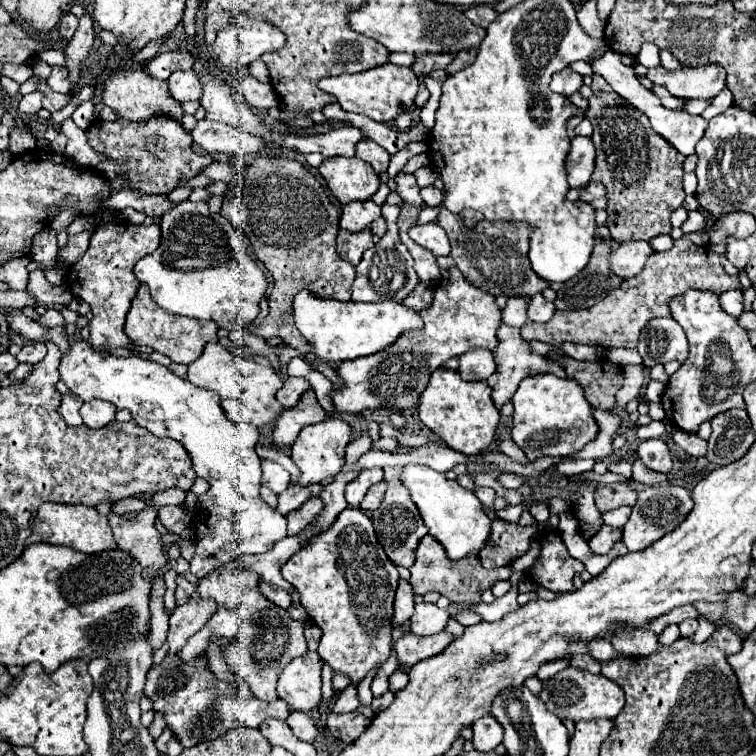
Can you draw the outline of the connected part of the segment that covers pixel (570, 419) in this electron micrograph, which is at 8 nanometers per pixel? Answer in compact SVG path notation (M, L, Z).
M552 374L528 376L520 382L512 402L514 416L510 424L510 436L530 460L540 456L574 454L598 434L598 426L592 418L588 400L574 380L562 380Z

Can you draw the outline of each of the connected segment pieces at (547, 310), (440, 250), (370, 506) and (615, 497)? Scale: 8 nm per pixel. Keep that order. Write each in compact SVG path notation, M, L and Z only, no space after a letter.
M536 294L530 298L528 304L528 318L534 322L548 322L556 312L554 302L548 302L542 294Z
M418 224L418 226L410 228L408 234L416 244L430 250L434 256L448 256L450 254L448 236L438 224Z
M384 480L378 482L378 484L374 484L374 486L368 490L368 494L366 494L364 502L362 502L362 510L372 512L372 510L380 508L380 502L382 502L382 498L384 498L384 492L386 492L386 482L384 482Z
M606 484L596 488L594 498L596 498L596 508L600 512L608 512L612 508L636 504L638 492L628 484Z

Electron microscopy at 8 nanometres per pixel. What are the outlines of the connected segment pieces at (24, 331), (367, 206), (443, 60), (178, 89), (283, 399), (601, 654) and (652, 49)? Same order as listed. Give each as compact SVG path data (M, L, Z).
M8 310L8 324L14 332L18 332L26 338L32 338L32 340L38 340L48 332L48 328L40 326L36 320L26 318L20 310Z
M366 200L366 202L350 202L348 206L342 206L340 228L348 230L348 232L362 232L378 216L380 216L380 206L376 206L372 200Z
M420 54L420 56L414 56L414 64L412 64L412 70L416 72L416 76L428 76L432 70L444 70L452 60L454 56L452 54Z
M192 70L174 72L174 74L168 78L168 88L170 88L170 96L172 96L176 102L200 100L200 96L202 96L200 78L198 78Z
M290 376L290 378L284 382L284 386L280 388L280 392L276 394L278 400L280 400L282 410L296 406L296 402L300 400L300 396L302 396L306 390L308 390L308 380L306 380L306 378L292 378L292 376Z
M607 639L592 641L588 645L588 654L599 662L608 661L620 656L620 654L614 650L610 640Z
M642 44L642 48L640 48L636 60L638 60L638 64L642 64L642 66L646 66L646 68L658 66L658 64L660 64L658 52L660 52L658 46L654 46L654 44Z

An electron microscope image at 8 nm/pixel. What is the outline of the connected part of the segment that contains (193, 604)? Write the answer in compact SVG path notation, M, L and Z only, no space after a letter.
M190 600L184 606L178 606L176 612L170 616L170 628L168 628L168 652L180 652L188 638L196 634L216 612L214 600Z

